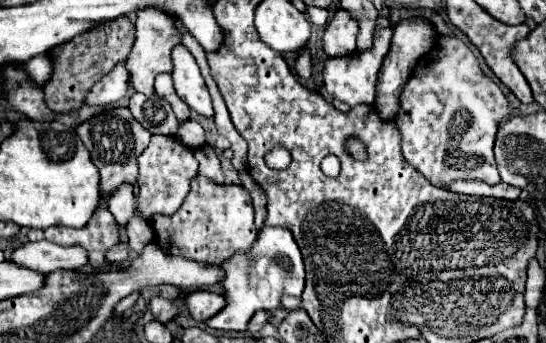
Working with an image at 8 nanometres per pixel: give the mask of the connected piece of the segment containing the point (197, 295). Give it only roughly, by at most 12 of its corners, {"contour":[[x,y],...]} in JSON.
{"contour":[[197,290],[187,296],[187,308],[201,322],[215,316],[225,298]]}

